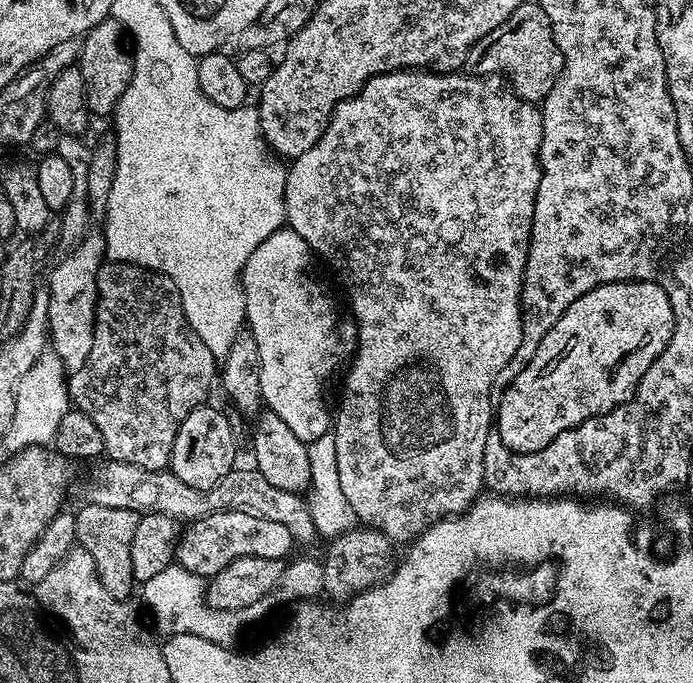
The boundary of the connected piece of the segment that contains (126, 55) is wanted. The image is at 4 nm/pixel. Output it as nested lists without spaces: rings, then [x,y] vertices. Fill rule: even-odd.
[[[109,18],[98,22],[83,37],[78,67],[86,82],[86,102],[93,117],[111,117],[115,113],[116,104],[132,81],[132,54],[128,31],[119,20]]]

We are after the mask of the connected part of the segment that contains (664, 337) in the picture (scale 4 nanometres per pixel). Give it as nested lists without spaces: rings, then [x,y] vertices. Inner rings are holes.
[[[623,280],[622,282],[614,282],[613,284],[603,284],[586,294],[582,294],[582,298],[578,298],[578,302],[571,304],[566,310],[566,314],[562,314],[562,318],[558,318],[558,322],[554,322],[554,326],[548,331],[546,338],[542,338],[542,342],[538,346],[534,358],[526,366],[526,370],[522,370],[522,374],[518,374],[518,378],[514,378],[512,385],[498,397],[498,403],[494,408],[495,435],[500,435],[500,440],[508,447],[505,449],[509,453],[543,453],[544,448],[550,446],[550,442],[554,442],[554,438],[558,438],[558,434],[569,432],[571,428],[579,428],[582,422],[586,422],[595,416],[604,416],[610,410],[617,408],[619,404],[626,403],[635,394],[642,374],[646,374],[646,370],[650,370],[650,366],[654,361],[664,353],[664,347],[670,342],[673,330],[674,314],[670,306],[670,298],[666,294],[666,290],[662,290],[662,286],[658,286],[649,280]]]

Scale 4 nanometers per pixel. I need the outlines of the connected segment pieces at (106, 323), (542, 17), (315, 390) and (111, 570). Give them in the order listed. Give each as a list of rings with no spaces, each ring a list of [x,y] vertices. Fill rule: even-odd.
[[[101,264],[96,275],[96,325],[94,346],[82,370],[68,376],[68,394],[75,411],[90,414],[102,433],[104,451],[111,459],[165,471],[172,463],[174,438],[186,414],[201,407],[218,376],[218,358],[206,350],[206,342],[194,334],[182,310],[182,298],[166,274],[151,272],[137,264]]]
[[[521,2],[518,10],[514,10],[514,14],[510,14],[510,18],[502,22],[502,26],[490,30],[486,38],[482,38],[475,44],[468,55],[466,68],[474,76],[499,74],[507,79],[512,91],[517,92],[523,100],[543,102],[550,94],[550,90],[554,90],[554,82],[558,82],[560,72],[564,68],[564,59],[560,53],[554,30],[550,26],[550,18],[546,18],[546,10],[542,10],[539,2],[532,2],[532,4]]]
[[[287,226],[278,229],[250,258],[240,275],[244,290],[246,324],[258,338],[258,354],[262,357],[262,398],[267,411],[278,414],[290,430],[300,440],[311,442],[329,432],[334,416],[330,404],[324,401],[324,391],[328,383],[336,376],[336,371],[343,369],[356,355],[356,321],[347,315],[340,316],[336,309],[336,300],[320,285],[316,272],[312,269],[314,253],[312,248],[294,229]]]
[[[85,503],[83,507],[76,512],[76,539],[79,547],[85,548],[90,558],[94,558],[102,586],[106,586],[114,598],[127,600],[133,595],[132,587],[137,583],[134,566],[130,566],[130,542],[134,542],[134,530],[140,516],[134,510],[122,510],[114,506]]]

